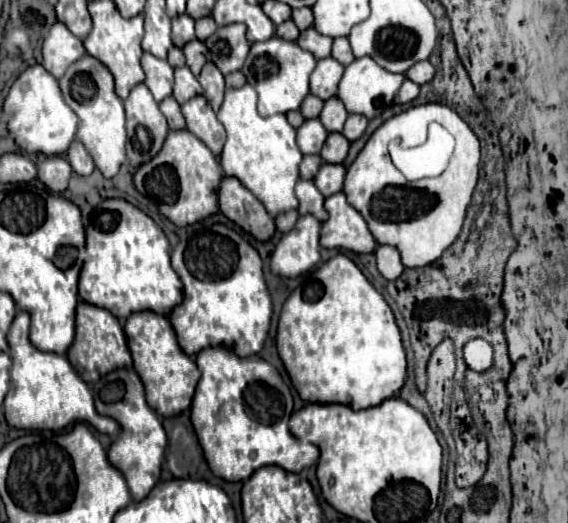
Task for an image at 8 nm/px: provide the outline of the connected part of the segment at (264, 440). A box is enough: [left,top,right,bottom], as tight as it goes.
[191,346,319,482]

